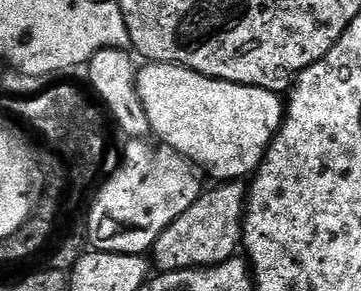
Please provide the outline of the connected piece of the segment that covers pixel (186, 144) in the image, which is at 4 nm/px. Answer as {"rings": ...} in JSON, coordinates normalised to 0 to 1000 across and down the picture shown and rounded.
{"rings":[[[413,213],[382,230],[380,306],[421,464],[435,464],[454,505],[507,529],[590,625],[668,625],[698,608],[789,416],[792,347],[770,320],[598,275],[493,220]]]}

